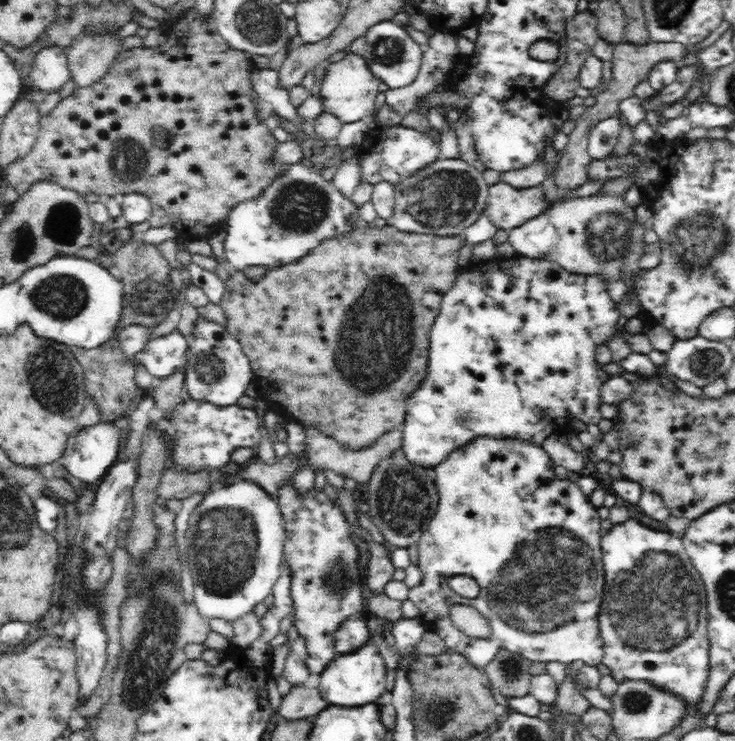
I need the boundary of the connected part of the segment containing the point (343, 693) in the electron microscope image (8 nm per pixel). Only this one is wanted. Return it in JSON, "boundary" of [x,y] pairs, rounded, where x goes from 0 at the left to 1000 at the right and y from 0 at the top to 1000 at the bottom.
{"boundary":[[[503,852],[490,872],[479,874],[478,879],[457,883],[429,918],[434,924],[435,935],[446,943],[446,950],[491,951],[512,946],[525,934],[528,904],[522,893],[522,883]]]}

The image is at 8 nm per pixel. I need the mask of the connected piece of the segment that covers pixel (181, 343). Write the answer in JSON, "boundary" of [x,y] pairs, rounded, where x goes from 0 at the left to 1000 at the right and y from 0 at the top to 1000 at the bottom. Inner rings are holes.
{"boundary":[[[237,445],[224,453],[201,459],[180,489],[193,491],[212,514],[235,507],[250,495],[254,457]]]}

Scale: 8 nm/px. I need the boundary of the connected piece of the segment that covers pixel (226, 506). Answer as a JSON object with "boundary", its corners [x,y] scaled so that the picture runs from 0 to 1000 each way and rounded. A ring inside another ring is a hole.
{"boundary":[[[331,648],[283,665],[260,694],[252,726],[256,731],[253,758],[265,785],[263,815],[268,829],[280,841],[302,837],[318,843],[332,831],[343,829],[351,815],[359,814],[363,804],[373,802],[384,765],[392,760],[388,742],[390,722],[380,680],[350,656]]]}

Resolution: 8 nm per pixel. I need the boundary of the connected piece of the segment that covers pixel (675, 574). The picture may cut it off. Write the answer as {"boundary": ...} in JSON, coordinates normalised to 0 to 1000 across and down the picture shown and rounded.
{"boundary":[[[854,702],[854,704],[849,704],[849,707],[837,707],[827,721],[822,722],[818,744],[820,748],[820,765],[823,769],[824,784],[824,810],[822,810],[824,822],[822,826],[816,826],[816,852],[819,852],[819,860],[822,860],[824,876],[822,896],[830,901],[831,911],[838,914],[841,920],[850,918],[876,919],[886,923],[888,927],[893,927],[898,934],[905,934],[905,937],[910,937],[910,939],[916,939],[916,942],[924,945],[927,953],[929,953],[927,968],[921,974],[924,978],[925,974],[944,961],[947,953],[955,947],[955,942],[958,937],[961,937],[961,928],[963,928],[963,920],[966,920],[967,869],[962,849],[962,802],[958,787],[951,783],[952,773],[941,761],[928,726],[914,723],[912,718],[893,718],[893,715],[876,713],[873,707],[868,707],[868,704],[863,704],[863,702]]]}

